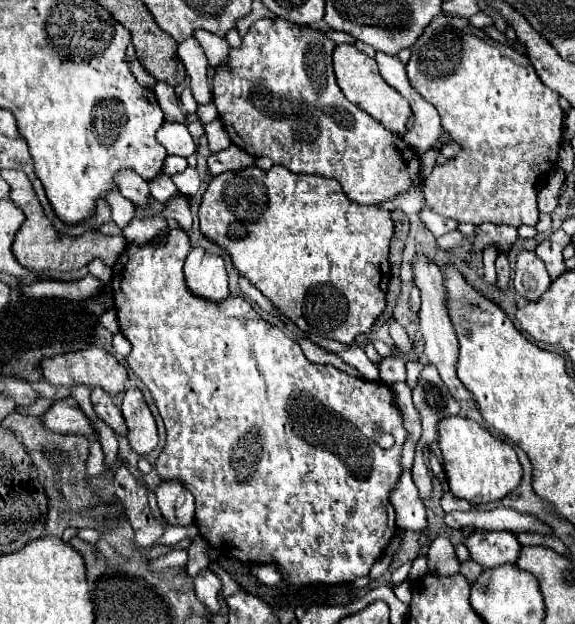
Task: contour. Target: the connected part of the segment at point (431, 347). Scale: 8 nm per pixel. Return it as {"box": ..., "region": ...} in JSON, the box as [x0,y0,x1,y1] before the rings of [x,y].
{"box":[413,256,471,400],"region":[[[417,256],[413,262],[413,274],[415,274],[415,286],[421,290],[421,310],[419,310],[421,324],[419,326],[421,326],[421,336],[425,340],[425,356],[439,370],[451,396],[457,400],[469,400],[471,394],[463,386],[463,382],[457,378],[457,372],[455,372],[455,364],[459,358],[459,340],[447,312],[447,292],[443,286],[443,272],[433,262],[427,262],[423,256]]]}

